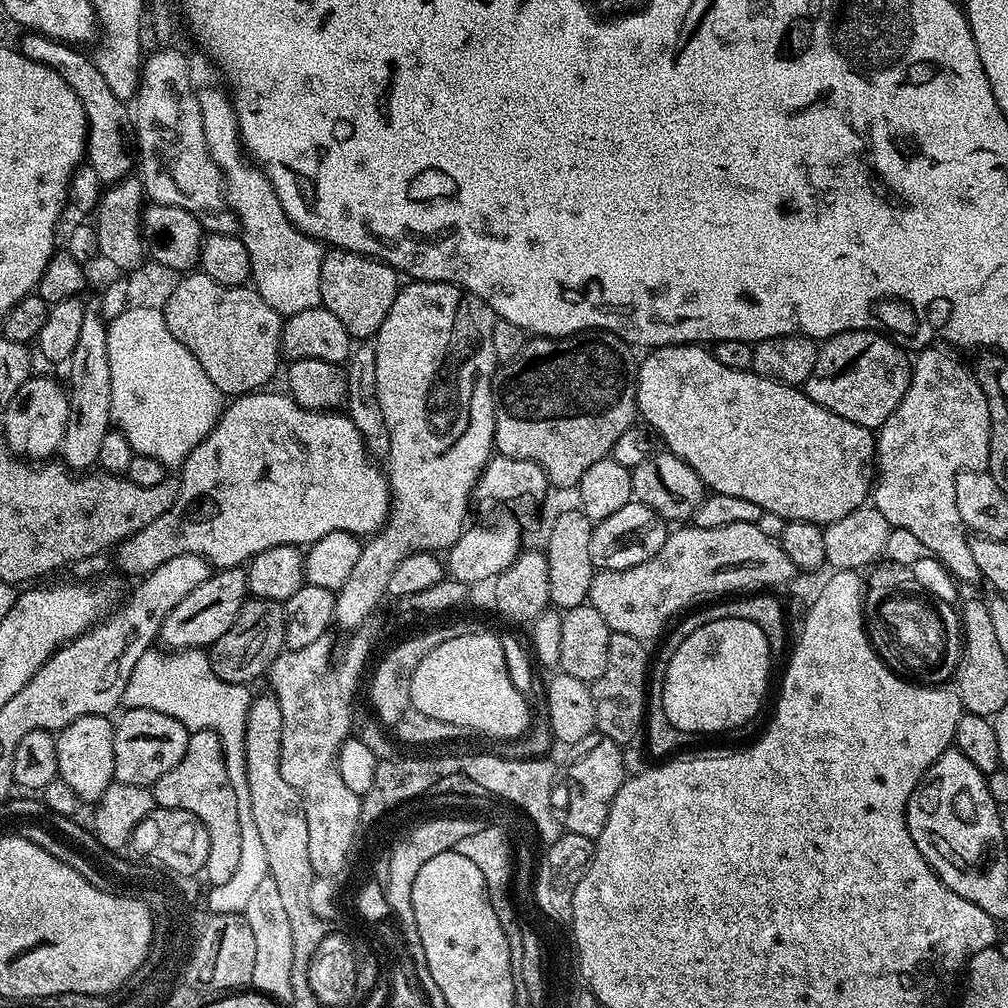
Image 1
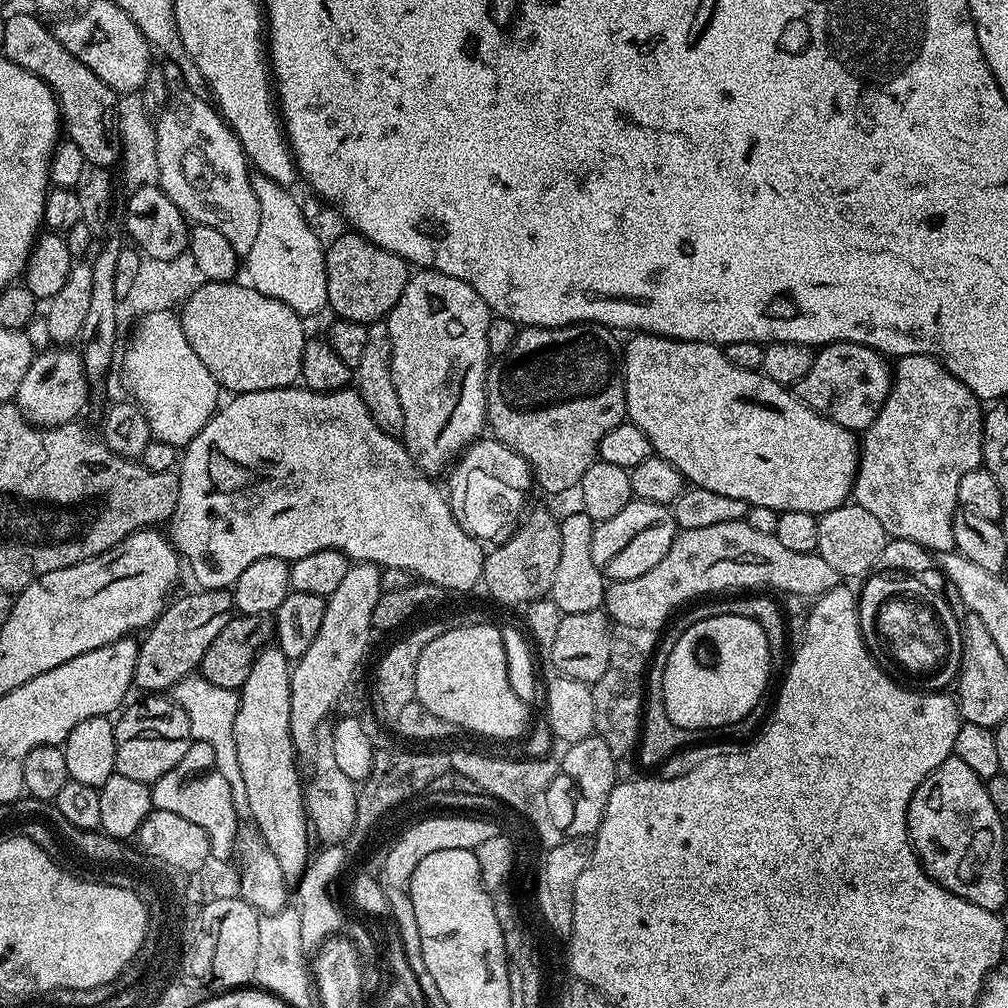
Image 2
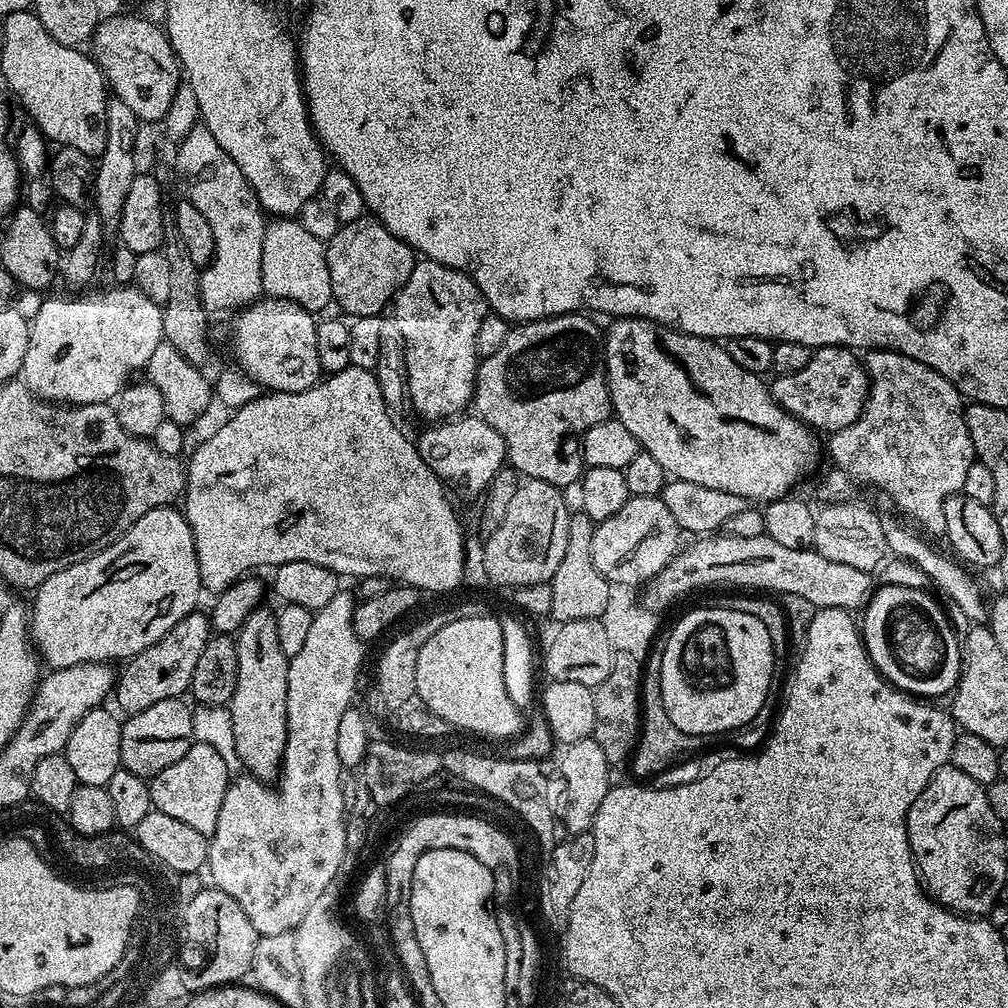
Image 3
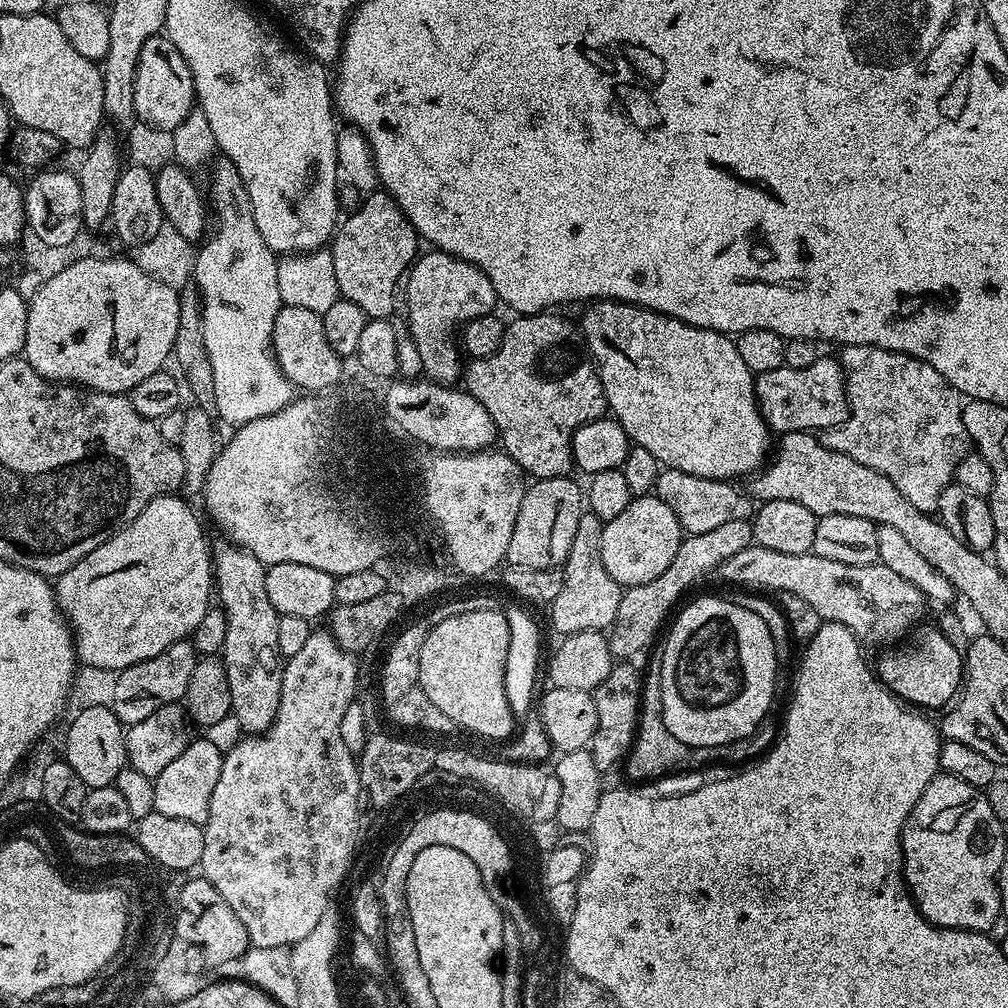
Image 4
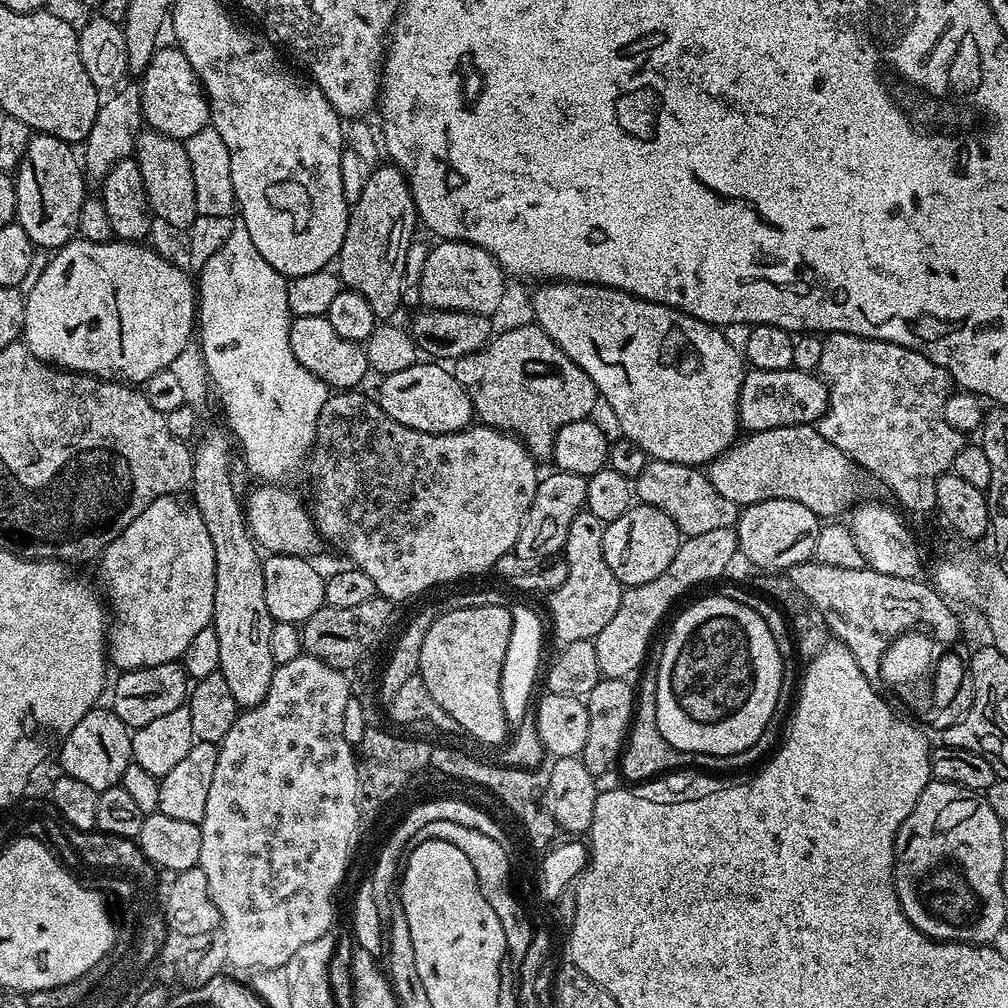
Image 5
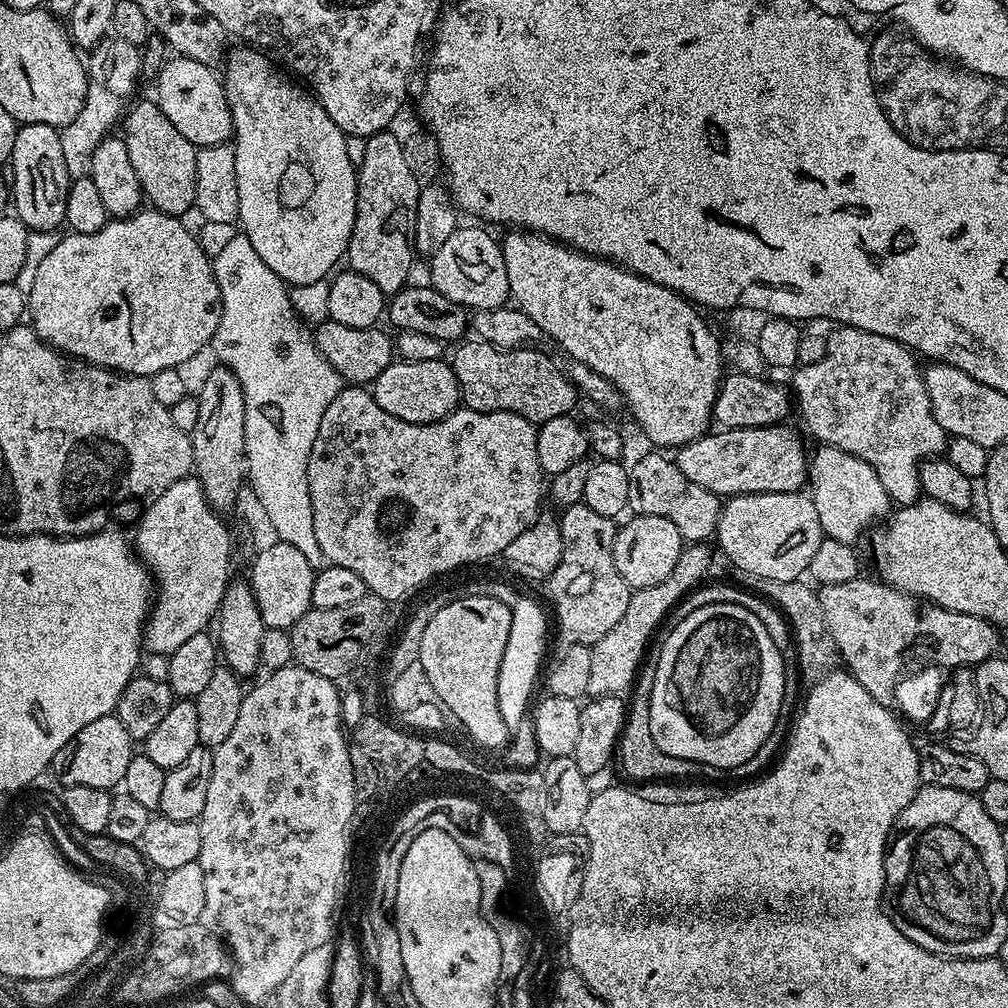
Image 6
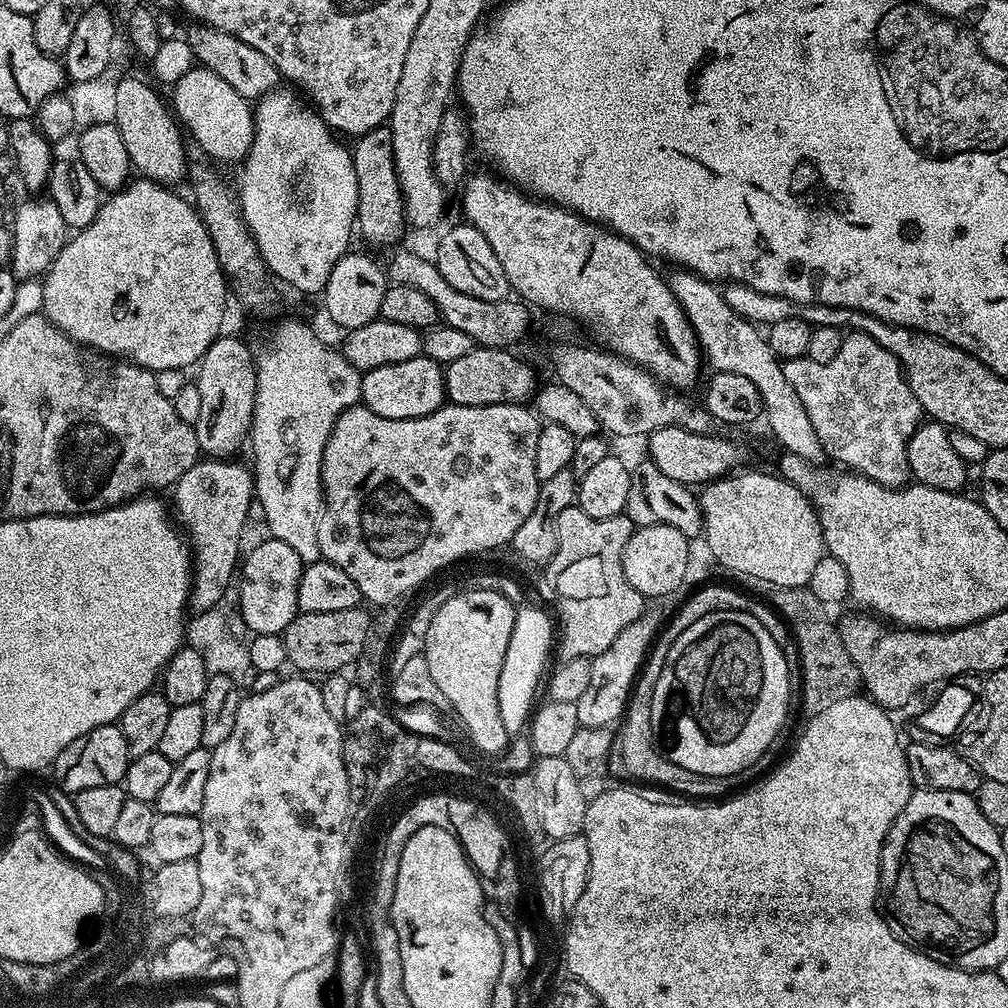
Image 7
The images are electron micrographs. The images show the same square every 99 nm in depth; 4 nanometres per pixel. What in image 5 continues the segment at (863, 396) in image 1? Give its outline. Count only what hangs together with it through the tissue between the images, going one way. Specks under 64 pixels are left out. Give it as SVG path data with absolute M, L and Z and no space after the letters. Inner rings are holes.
M791 367L786 370L748 370L738 394L738 419L745 433L774 430L778 426L794 426L795 424L815 425L828 408L828 385L816 372L803 372Z

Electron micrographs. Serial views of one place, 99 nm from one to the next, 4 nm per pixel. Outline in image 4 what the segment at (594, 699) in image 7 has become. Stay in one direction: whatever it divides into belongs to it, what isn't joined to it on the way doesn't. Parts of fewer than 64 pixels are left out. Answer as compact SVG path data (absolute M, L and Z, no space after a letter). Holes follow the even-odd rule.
M749 521L725 522L710 530L707 534L685 535L678 546L678 554L670 561L670 566L654 578L654 582L646 582L642 586L625 588L621 591L618 602L618 614L612 623L608 645L613 657L620 662L628 662L636 656L652 640L652 635L660 628L664 615L677 607L676 599L691 586L695 580L704 576L704 568L719 569L726 558L734 558L734 554L742 554L742 550L753 547L752 525Z

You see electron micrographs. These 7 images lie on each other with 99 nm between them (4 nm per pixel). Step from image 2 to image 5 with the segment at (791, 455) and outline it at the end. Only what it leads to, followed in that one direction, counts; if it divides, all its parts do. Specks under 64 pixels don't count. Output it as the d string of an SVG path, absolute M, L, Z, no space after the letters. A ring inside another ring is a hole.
M557 280L555 282L544 282L532 296L532 312L535 323L540 329L555 342L559 348L568 355L574 363L582 366L586 374L594 382L597 393L608 403L610 411L616 415L616 420L620 423L623 439L633 440L648 457L654 460L665 460L666 462L678 462L679 464L691 464L693 466L706 466L714 458L718 458L732 444L737 443L738 435L741 431L740 420L738 419L738 394L744 381L746 371L746 361L741 349L736 348L723 336L721 329L714 324L707 324L690 314L680 311L679 308L671 308L658 302L643 300L637 296L632 296L620 288L607 288L601 284L577 284L574 280Z

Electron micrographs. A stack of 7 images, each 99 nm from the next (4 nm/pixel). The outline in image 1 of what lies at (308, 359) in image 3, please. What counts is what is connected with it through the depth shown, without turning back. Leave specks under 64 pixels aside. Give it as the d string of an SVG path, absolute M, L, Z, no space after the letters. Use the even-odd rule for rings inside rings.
M196 270L178 280L162 311L170 334L198 358L210 382L225 397L246 396L271 385L282 361L282 318L266 306L255 287L218 286L214 278Z

